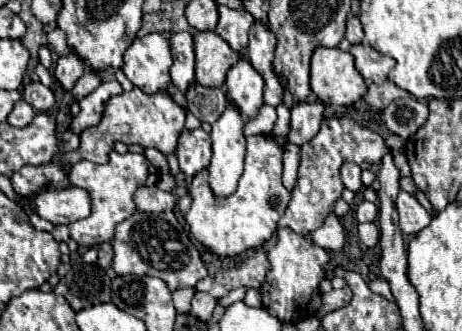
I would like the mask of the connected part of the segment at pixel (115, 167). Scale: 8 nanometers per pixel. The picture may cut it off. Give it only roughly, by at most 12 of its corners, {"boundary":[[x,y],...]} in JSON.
{"boundary":[[138,153],[80,161],[70,183],[92,197],[92,215],[70,237],[96,247],[136,211],[134,191],[158,179]]}

